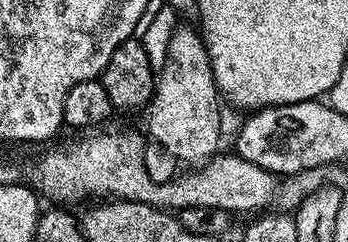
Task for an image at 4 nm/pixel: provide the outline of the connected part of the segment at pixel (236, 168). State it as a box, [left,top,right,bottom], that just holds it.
[31,133,277,214]

